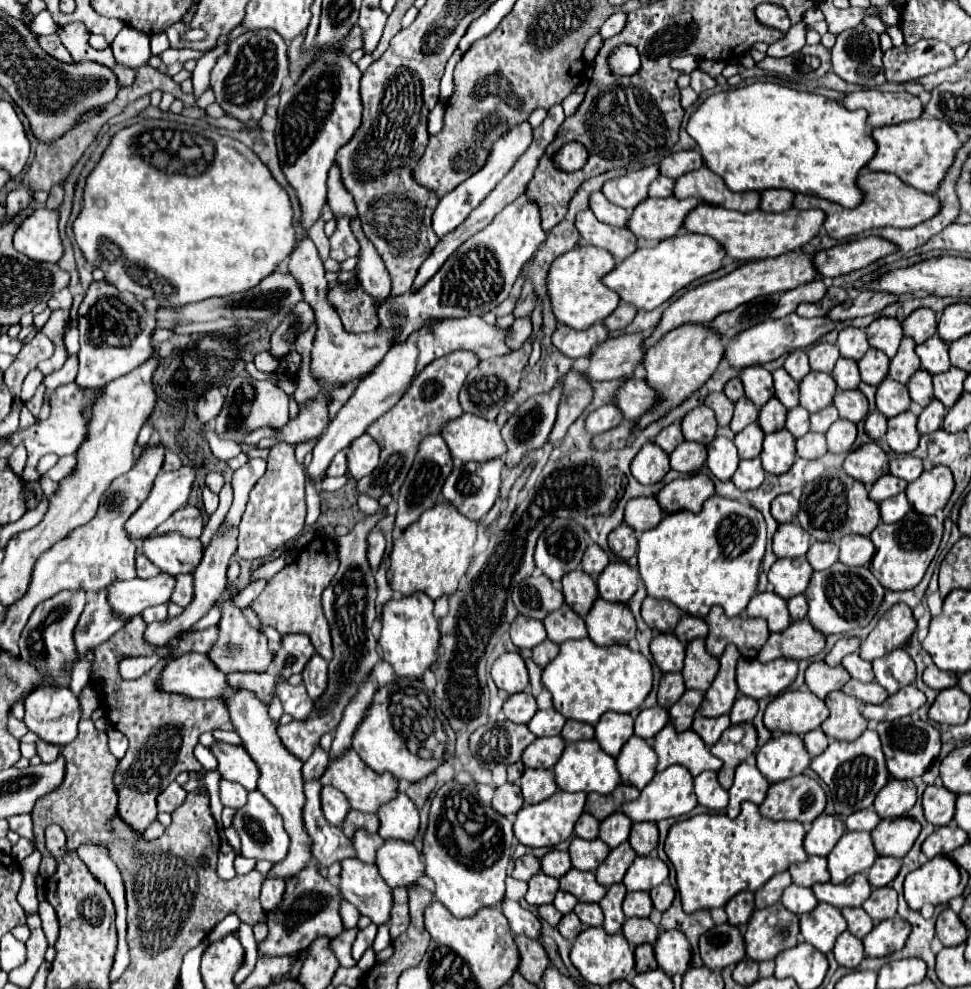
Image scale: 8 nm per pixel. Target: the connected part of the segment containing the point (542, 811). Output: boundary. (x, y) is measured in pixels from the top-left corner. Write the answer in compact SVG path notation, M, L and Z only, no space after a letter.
M556 790L554 796L548 798L548 800L540 802L540 804L520 808L520 812L516 814L516 822L514 822L514 836L518 838L520 844L530 846L530 848L556 846L558 842L564 842L566 838L572 836L574 824L580 818L580 814L584 812L584 804L586 804L586 794L584 792Z

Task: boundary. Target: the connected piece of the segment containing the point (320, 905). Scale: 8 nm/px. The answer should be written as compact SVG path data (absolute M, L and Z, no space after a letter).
M312 862L302 872L294 874L294 878L286 880L284 900L276 910L268 912L268 936L258 946L258 950L268 956L286 956L306 950L320 936L336 938L342 932L340 902L342 902L340 888L332 886L318 872L318 864Z

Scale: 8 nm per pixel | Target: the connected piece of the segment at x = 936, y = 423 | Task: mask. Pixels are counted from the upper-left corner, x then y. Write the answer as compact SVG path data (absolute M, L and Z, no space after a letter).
M932 400L918 416L918 432L930 434L930 432L940 430L944 416L946 416L946 408L940 404L940 400Z

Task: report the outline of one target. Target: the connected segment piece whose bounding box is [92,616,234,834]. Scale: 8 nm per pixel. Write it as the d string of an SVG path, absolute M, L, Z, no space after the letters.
M134 616L120 632L110 636L104 644L96 648L96 660L92 668L92 680L96 680L98 688L104 694L104 704L108 708L108 720L116 730L120 730L130 746L126 756L120 760L114 776L114 784L118 790L118 814L124 822L134 826L136 832L144 832L146 826L156 818L156 796L162 792L180 772L200 772L202 764L194 758L194 746L198 744L200 734L214 730L234 730L232 720L228 718L228 706L224 700L192 700L178 694L164 694L156 690L156 678L164 664L168 664L174 656L182 656L184 652L208 652L210 646L218 638L218 628L210 626L200 632L182 634L172 638L174 654L158 662L158 668L142 676L140 680L122 680L118 674L118 664L126 656L140 656L142 652L156 652L144 642L146 622L142 616Z

